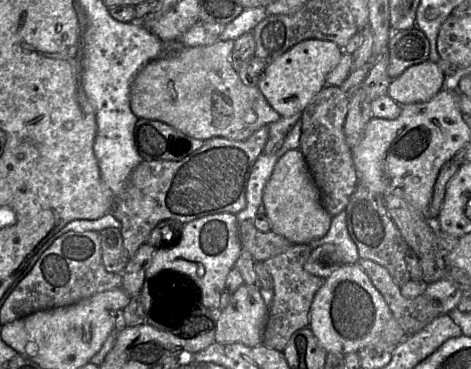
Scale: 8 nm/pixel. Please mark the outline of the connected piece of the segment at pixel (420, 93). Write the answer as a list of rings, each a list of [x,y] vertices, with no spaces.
[[[427,60],[408,67],[401,75],[393,78],[387,95],[400,106],[426,102],[442,89],[445,75],[436,63]]]

